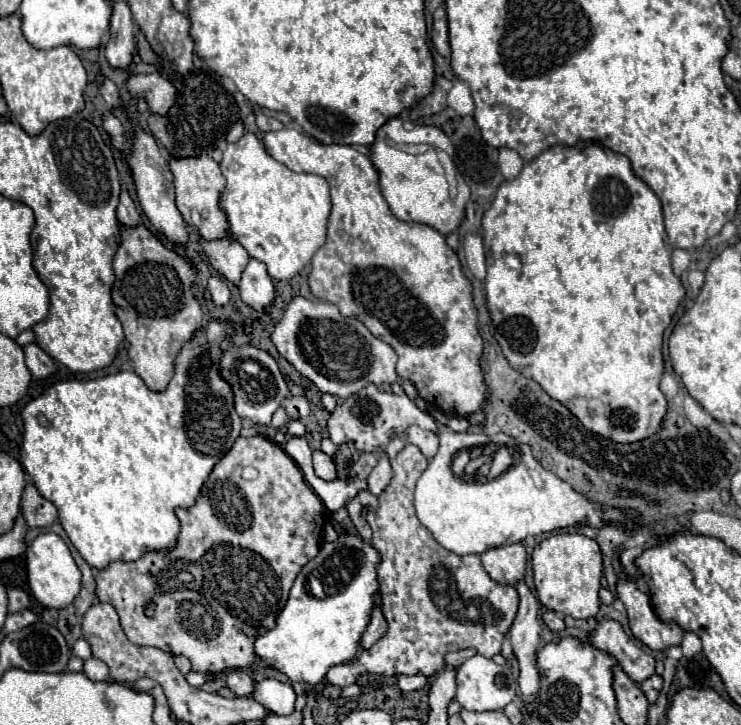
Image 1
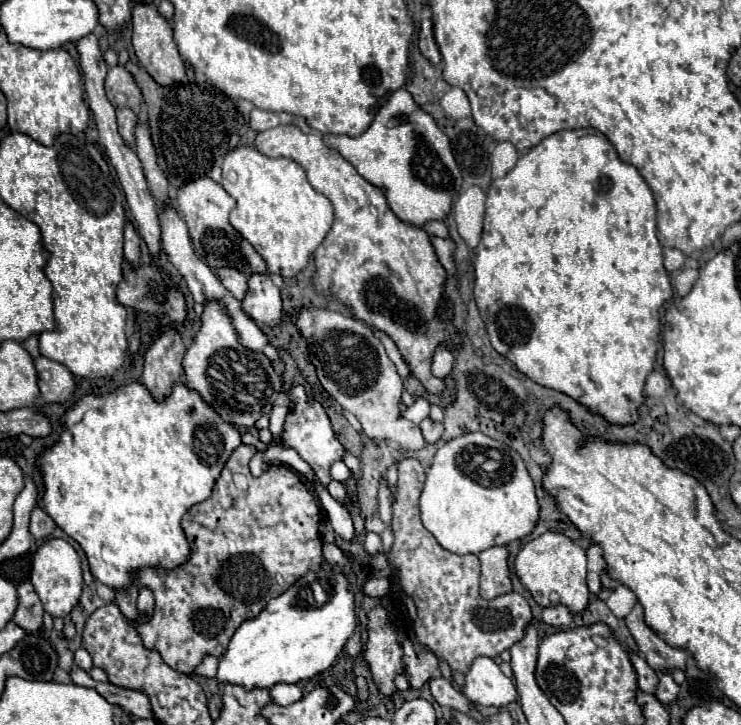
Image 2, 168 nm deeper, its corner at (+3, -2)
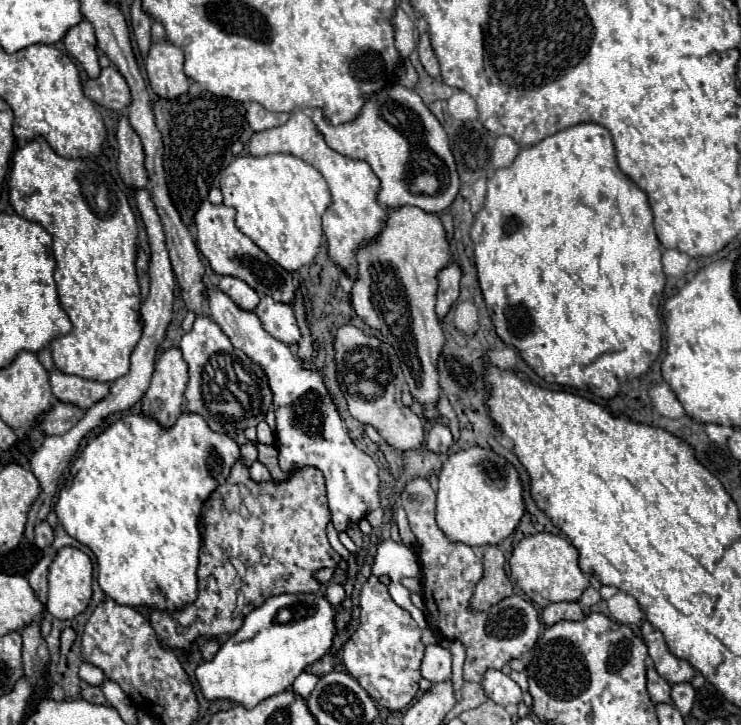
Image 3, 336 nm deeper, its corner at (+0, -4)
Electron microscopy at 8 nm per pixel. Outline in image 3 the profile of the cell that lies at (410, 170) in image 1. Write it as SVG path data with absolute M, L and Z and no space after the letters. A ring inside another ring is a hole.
M398 83L384 87L366 101L360 117L346 125L328 125L320 109L314 109L312 121L330 149L344 157L370 163L382 183L378 193L380 205L388 209L414 205L426 213L440 215L454 203L460 189L460 177L456 173L446 131L416 91Z

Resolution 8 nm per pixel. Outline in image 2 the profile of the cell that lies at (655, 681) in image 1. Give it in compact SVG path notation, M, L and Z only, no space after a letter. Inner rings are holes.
M663 673L659 679L659 687L655 691L655 697L663 705L671 705L677 699L677 693L679 693L679 685L673 681L673 677L669 673Z

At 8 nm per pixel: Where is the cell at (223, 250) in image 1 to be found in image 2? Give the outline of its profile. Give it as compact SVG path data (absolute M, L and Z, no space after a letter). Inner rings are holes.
M221 267L217 269L217 277L237 299L243 299L243 295L247 293L247 277L243 273L233 267Z

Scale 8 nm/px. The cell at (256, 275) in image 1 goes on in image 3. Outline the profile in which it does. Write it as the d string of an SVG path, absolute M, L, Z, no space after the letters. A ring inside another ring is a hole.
M262 295L254 313L260 317L262 327L276 339L284 343L298 343L300 331L292 313L292 307L286 303L274 301L270 295Z

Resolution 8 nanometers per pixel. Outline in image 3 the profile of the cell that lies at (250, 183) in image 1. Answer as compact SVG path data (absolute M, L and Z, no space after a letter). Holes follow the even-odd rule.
M294 155L236 157L220 177L224 203L236 209L236 227L286 271L310 265L322 243L322 215L332 205L324 177Z

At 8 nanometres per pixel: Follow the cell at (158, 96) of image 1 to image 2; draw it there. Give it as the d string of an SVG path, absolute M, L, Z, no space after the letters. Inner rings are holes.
M115 65L107 71L107 79L105 79L105 91L107 97L113 105L121 105L121 107L129 107L133 113L143 113L143 97L141 97L141 89L137 87L133 75L121 67Z

